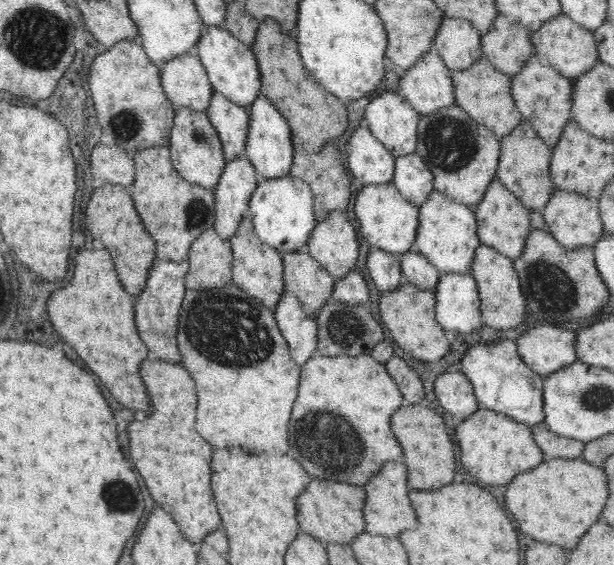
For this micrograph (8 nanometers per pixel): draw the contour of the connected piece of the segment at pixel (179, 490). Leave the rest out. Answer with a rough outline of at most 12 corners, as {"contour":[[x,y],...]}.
{"contour":[[141,364],[153,414],[127,428],[153,500],[196,547],[221,526],[213,446],[181,364]]}

